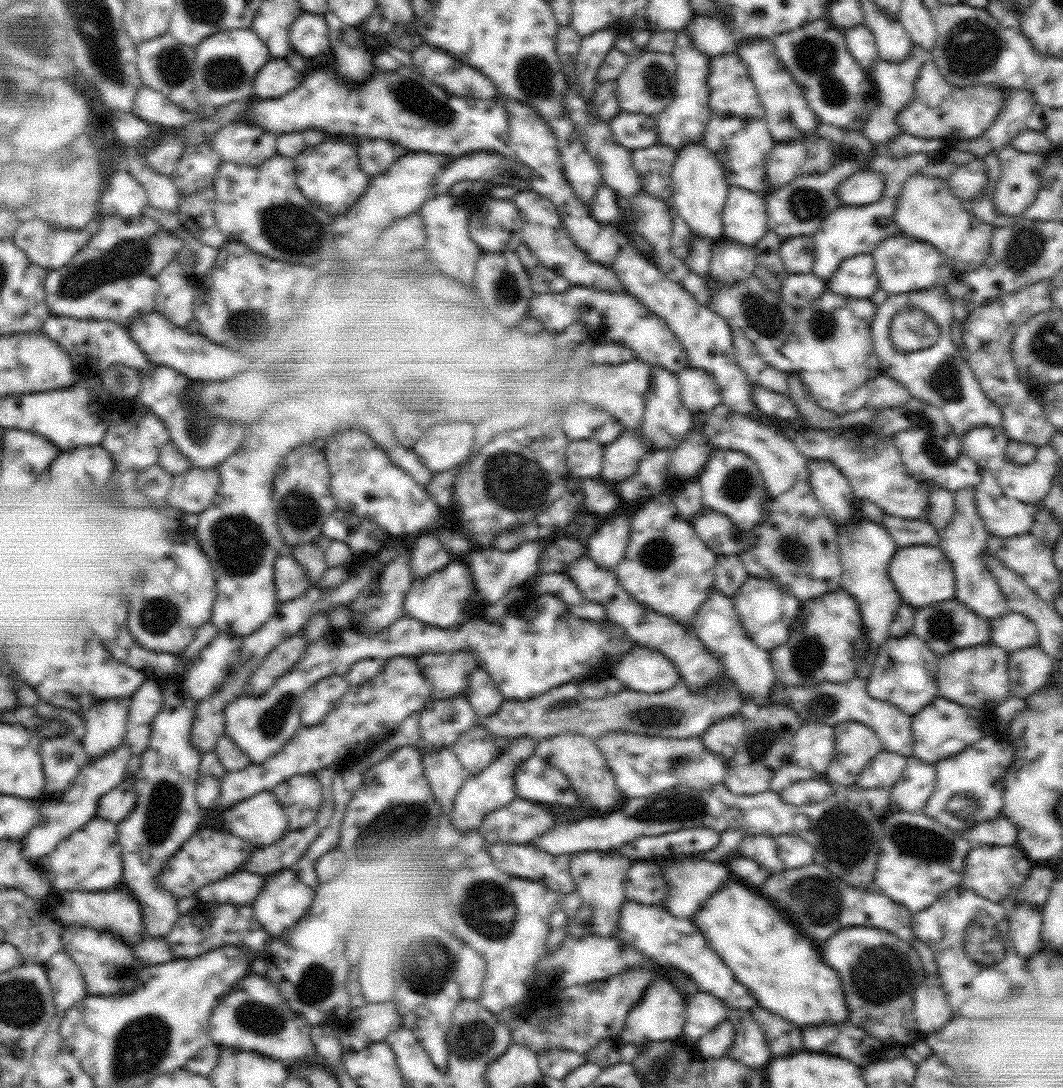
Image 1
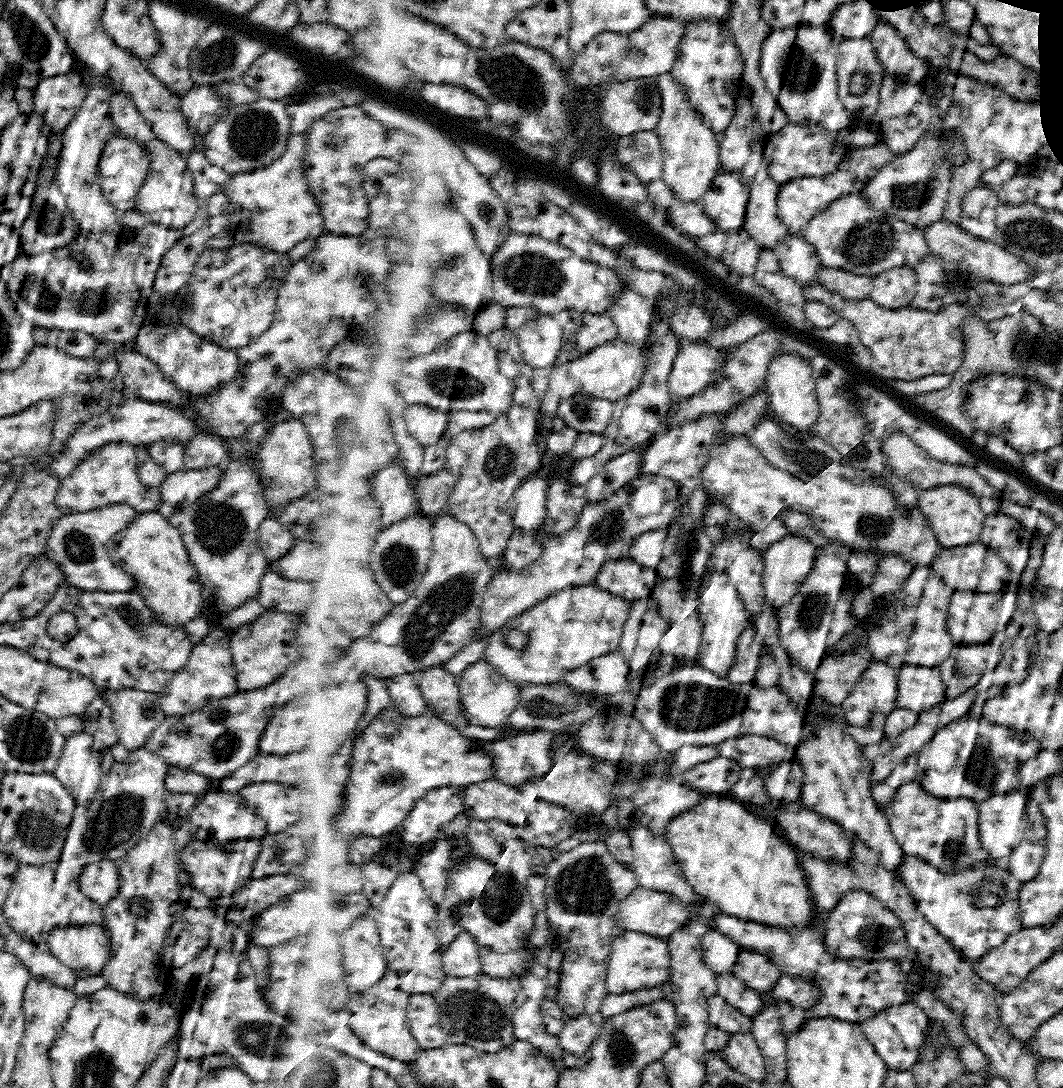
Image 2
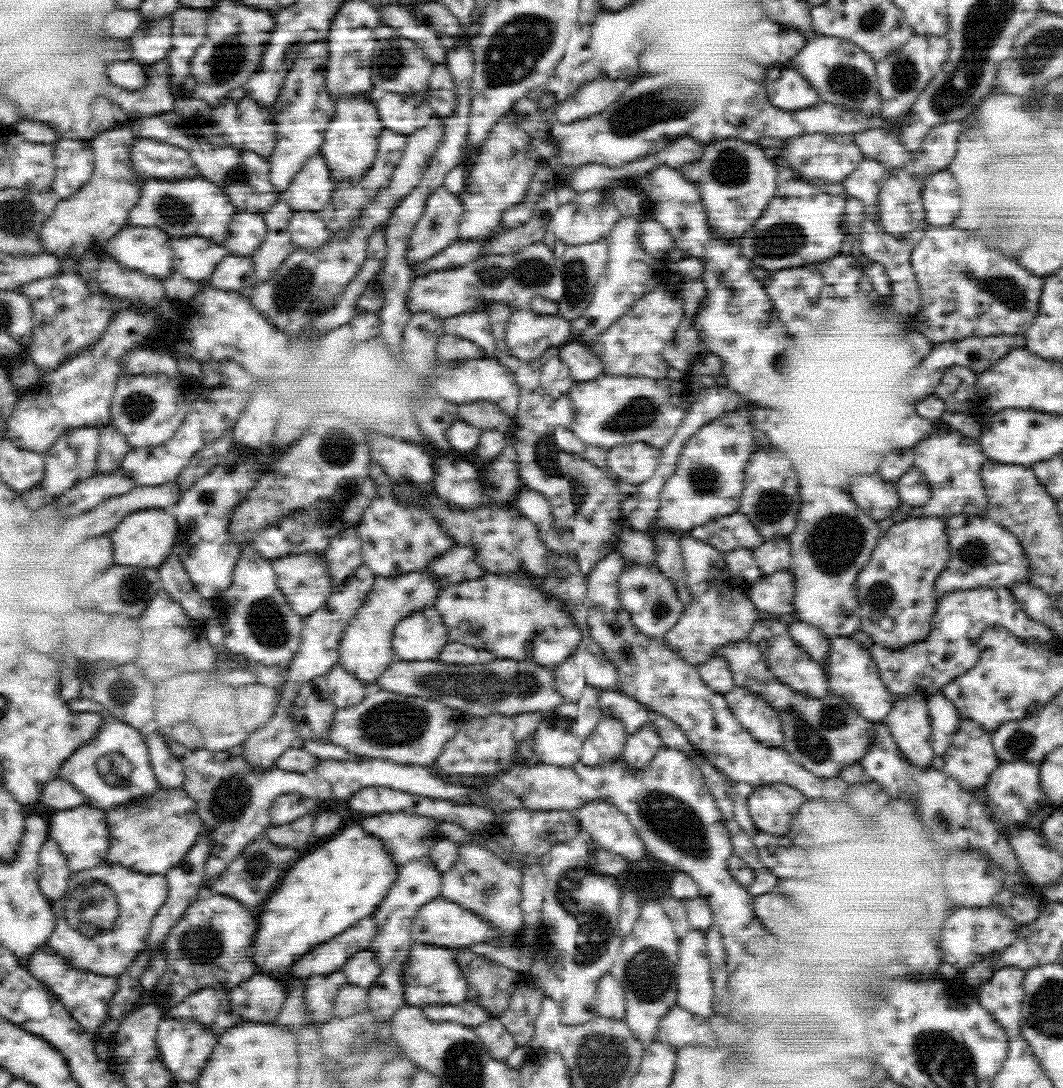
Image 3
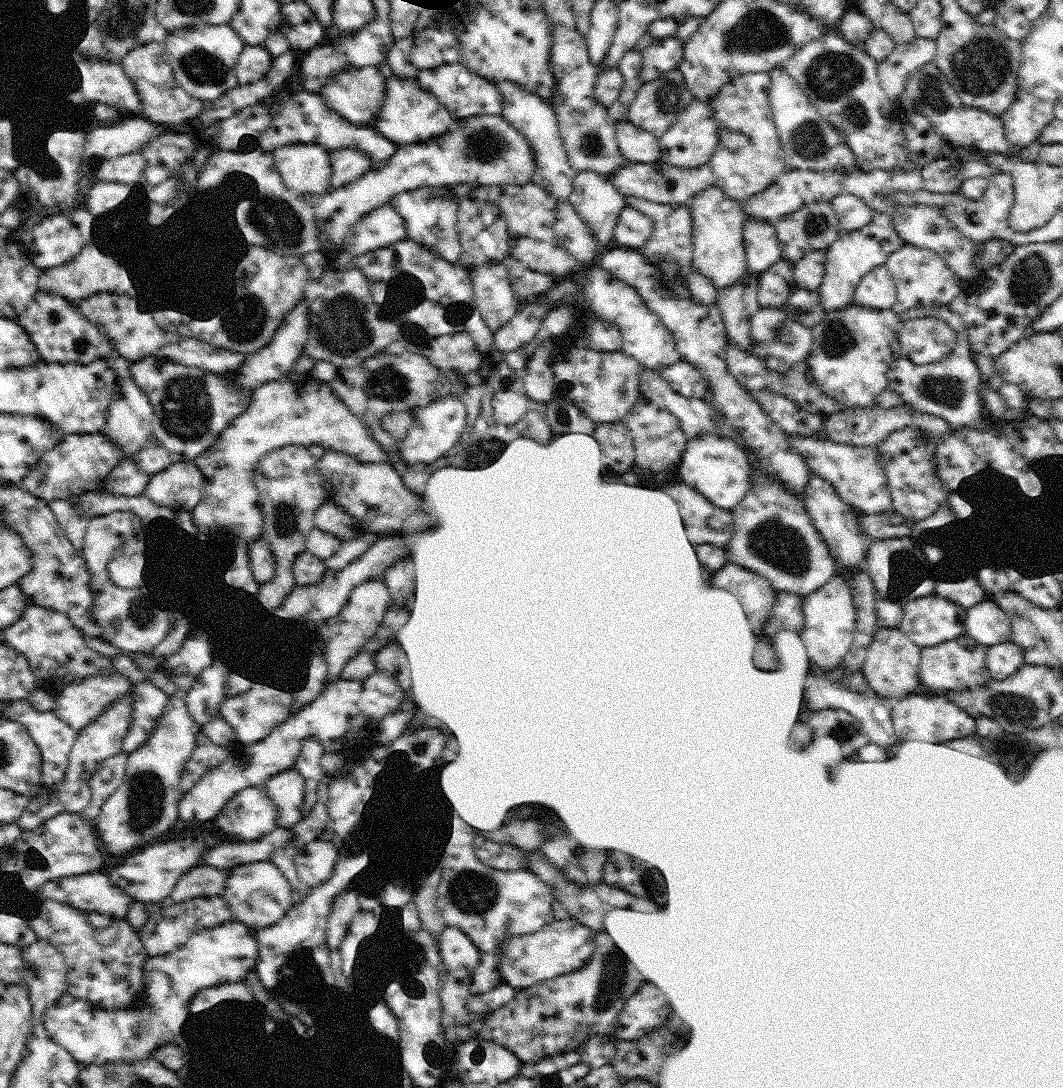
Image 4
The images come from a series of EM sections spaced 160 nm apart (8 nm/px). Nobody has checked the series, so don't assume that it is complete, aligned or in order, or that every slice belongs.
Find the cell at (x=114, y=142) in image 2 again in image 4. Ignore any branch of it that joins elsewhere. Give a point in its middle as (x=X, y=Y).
(x=105, y=200)

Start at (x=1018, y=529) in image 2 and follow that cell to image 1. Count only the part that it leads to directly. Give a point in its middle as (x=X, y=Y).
(x=965, y=540)

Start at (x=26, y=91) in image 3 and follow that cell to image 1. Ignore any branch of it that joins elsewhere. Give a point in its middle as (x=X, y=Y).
(x=939, y=111)

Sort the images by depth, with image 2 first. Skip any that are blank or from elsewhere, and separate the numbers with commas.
2, 3, 1, 4

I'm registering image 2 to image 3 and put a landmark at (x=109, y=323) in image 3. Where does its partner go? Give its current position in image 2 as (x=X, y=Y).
(x=933, y=364)

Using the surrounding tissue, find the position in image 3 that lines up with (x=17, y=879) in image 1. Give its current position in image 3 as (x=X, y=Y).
(x=1059, y=891)

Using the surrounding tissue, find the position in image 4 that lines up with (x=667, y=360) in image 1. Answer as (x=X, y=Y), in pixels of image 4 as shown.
(x=653, y=350)

